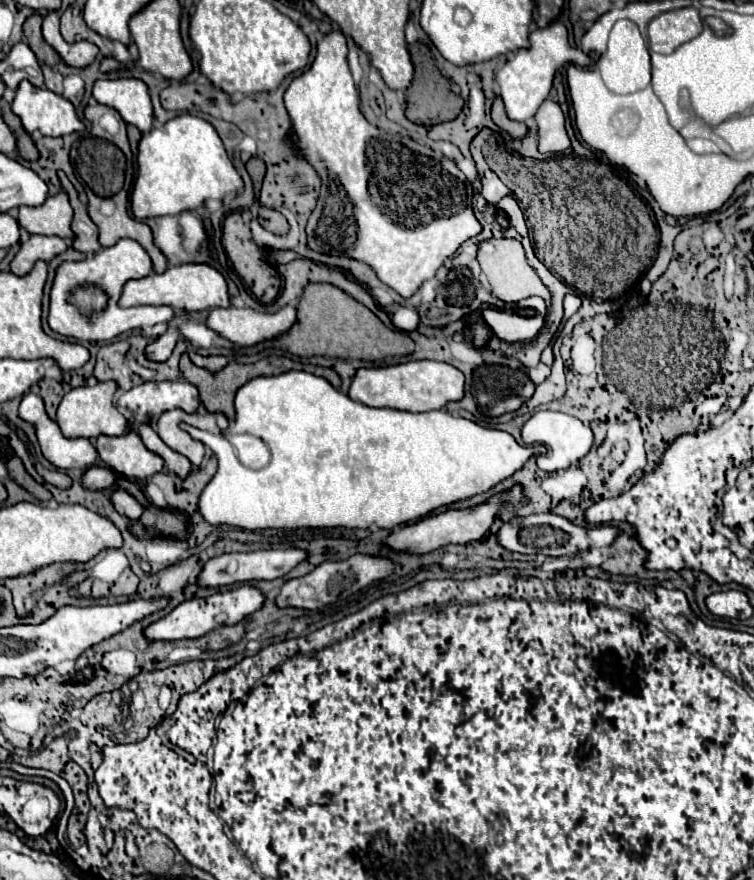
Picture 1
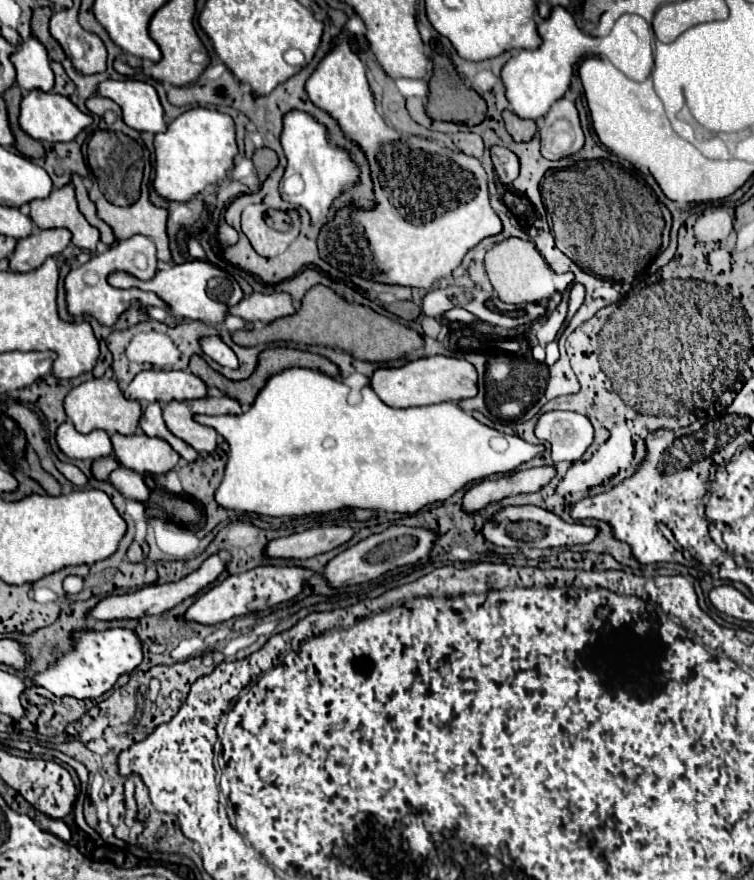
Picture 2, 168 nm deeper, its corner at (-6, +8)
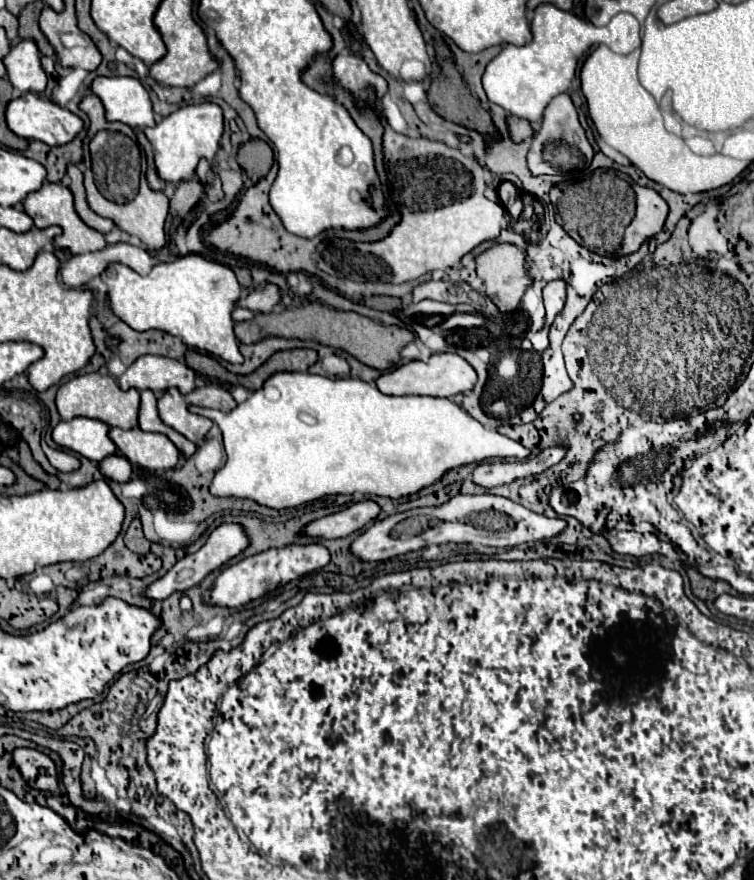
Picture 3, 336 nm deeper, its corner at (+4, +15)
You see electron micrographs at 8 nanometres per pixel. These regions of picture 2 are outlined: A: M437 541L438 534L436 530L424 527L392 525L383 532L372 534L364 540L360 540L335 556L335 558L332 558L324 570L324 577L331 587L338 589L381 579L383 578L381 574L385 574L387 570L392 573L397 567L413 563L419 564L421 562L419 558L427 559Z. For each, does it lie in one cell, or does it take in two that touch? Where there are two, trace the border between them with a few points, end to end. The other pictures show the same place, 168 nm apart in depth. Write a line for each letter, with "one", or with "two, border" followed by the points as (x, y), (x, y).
A: one

